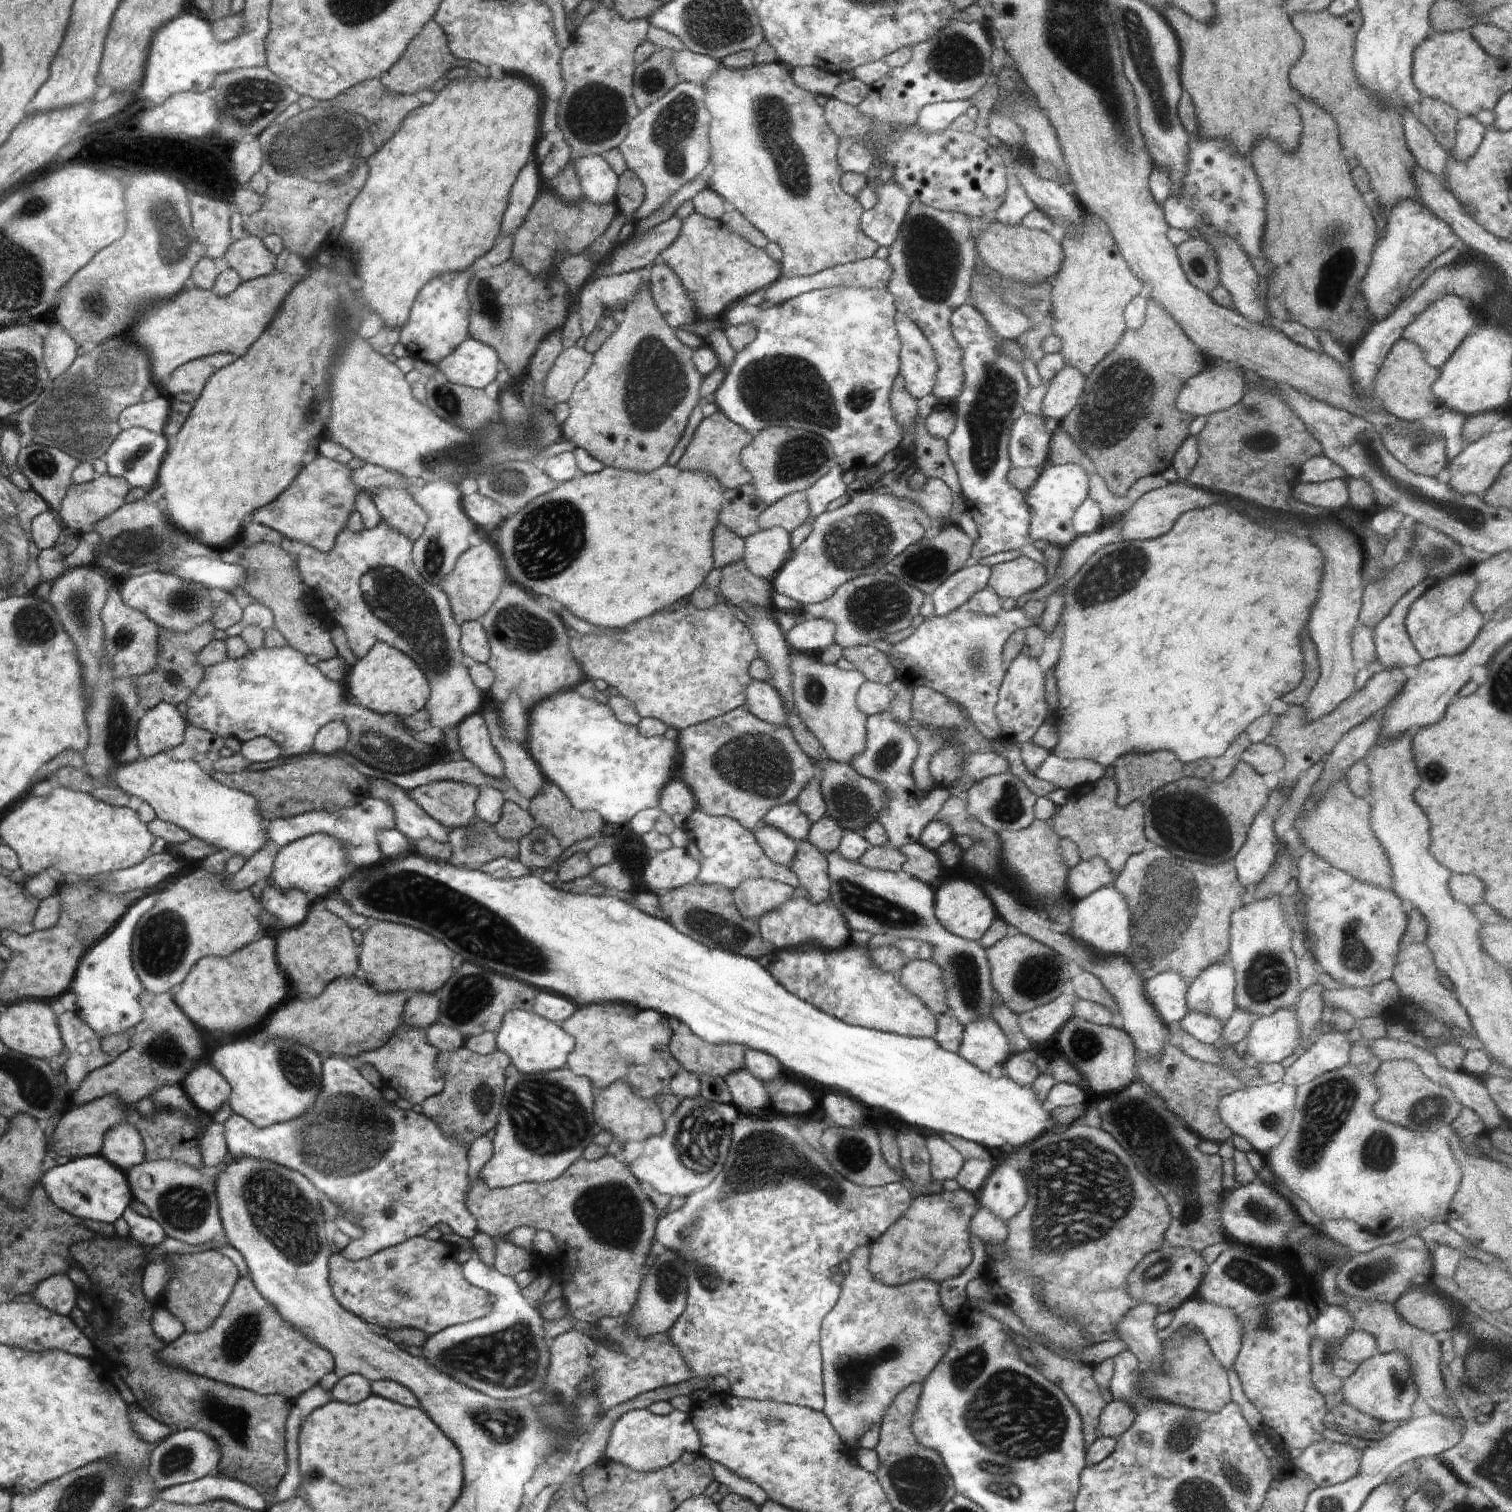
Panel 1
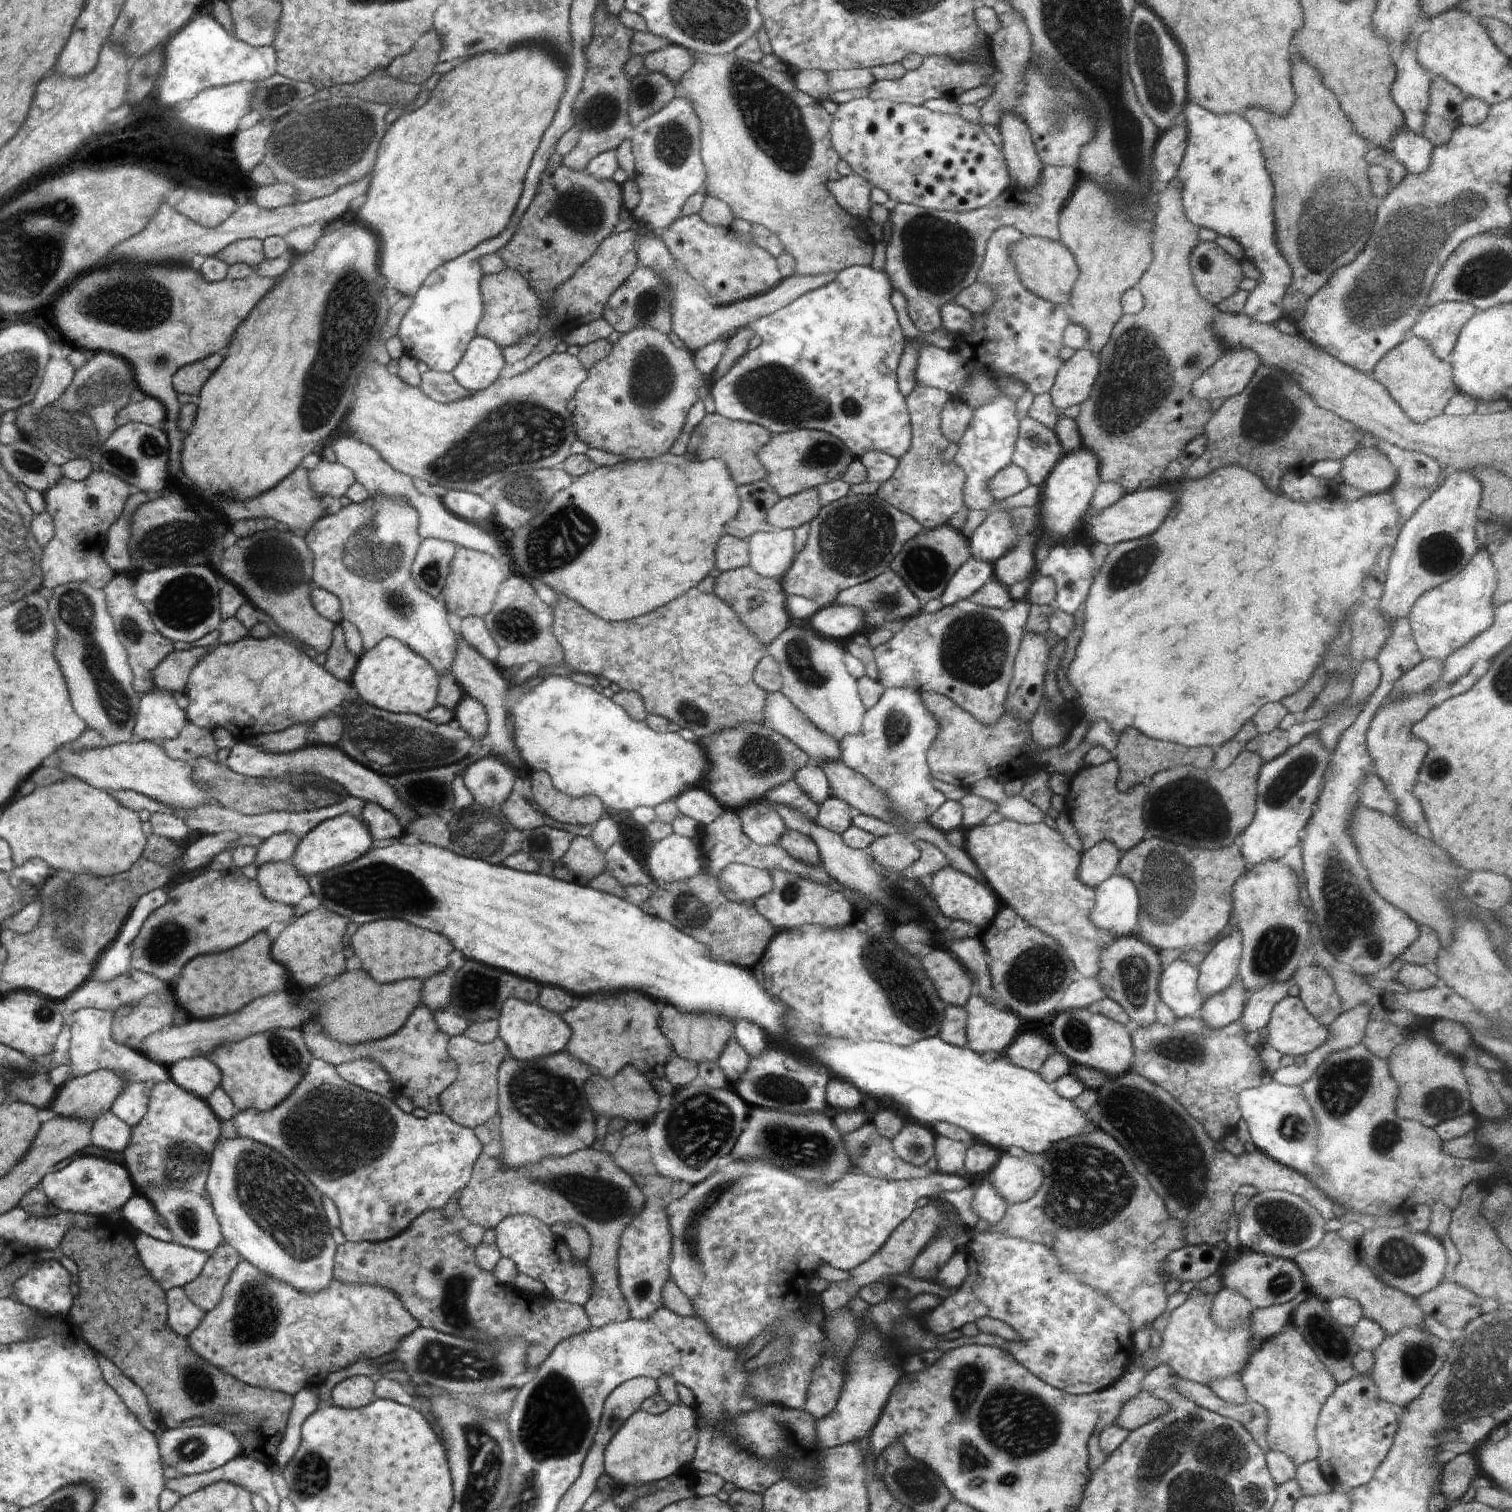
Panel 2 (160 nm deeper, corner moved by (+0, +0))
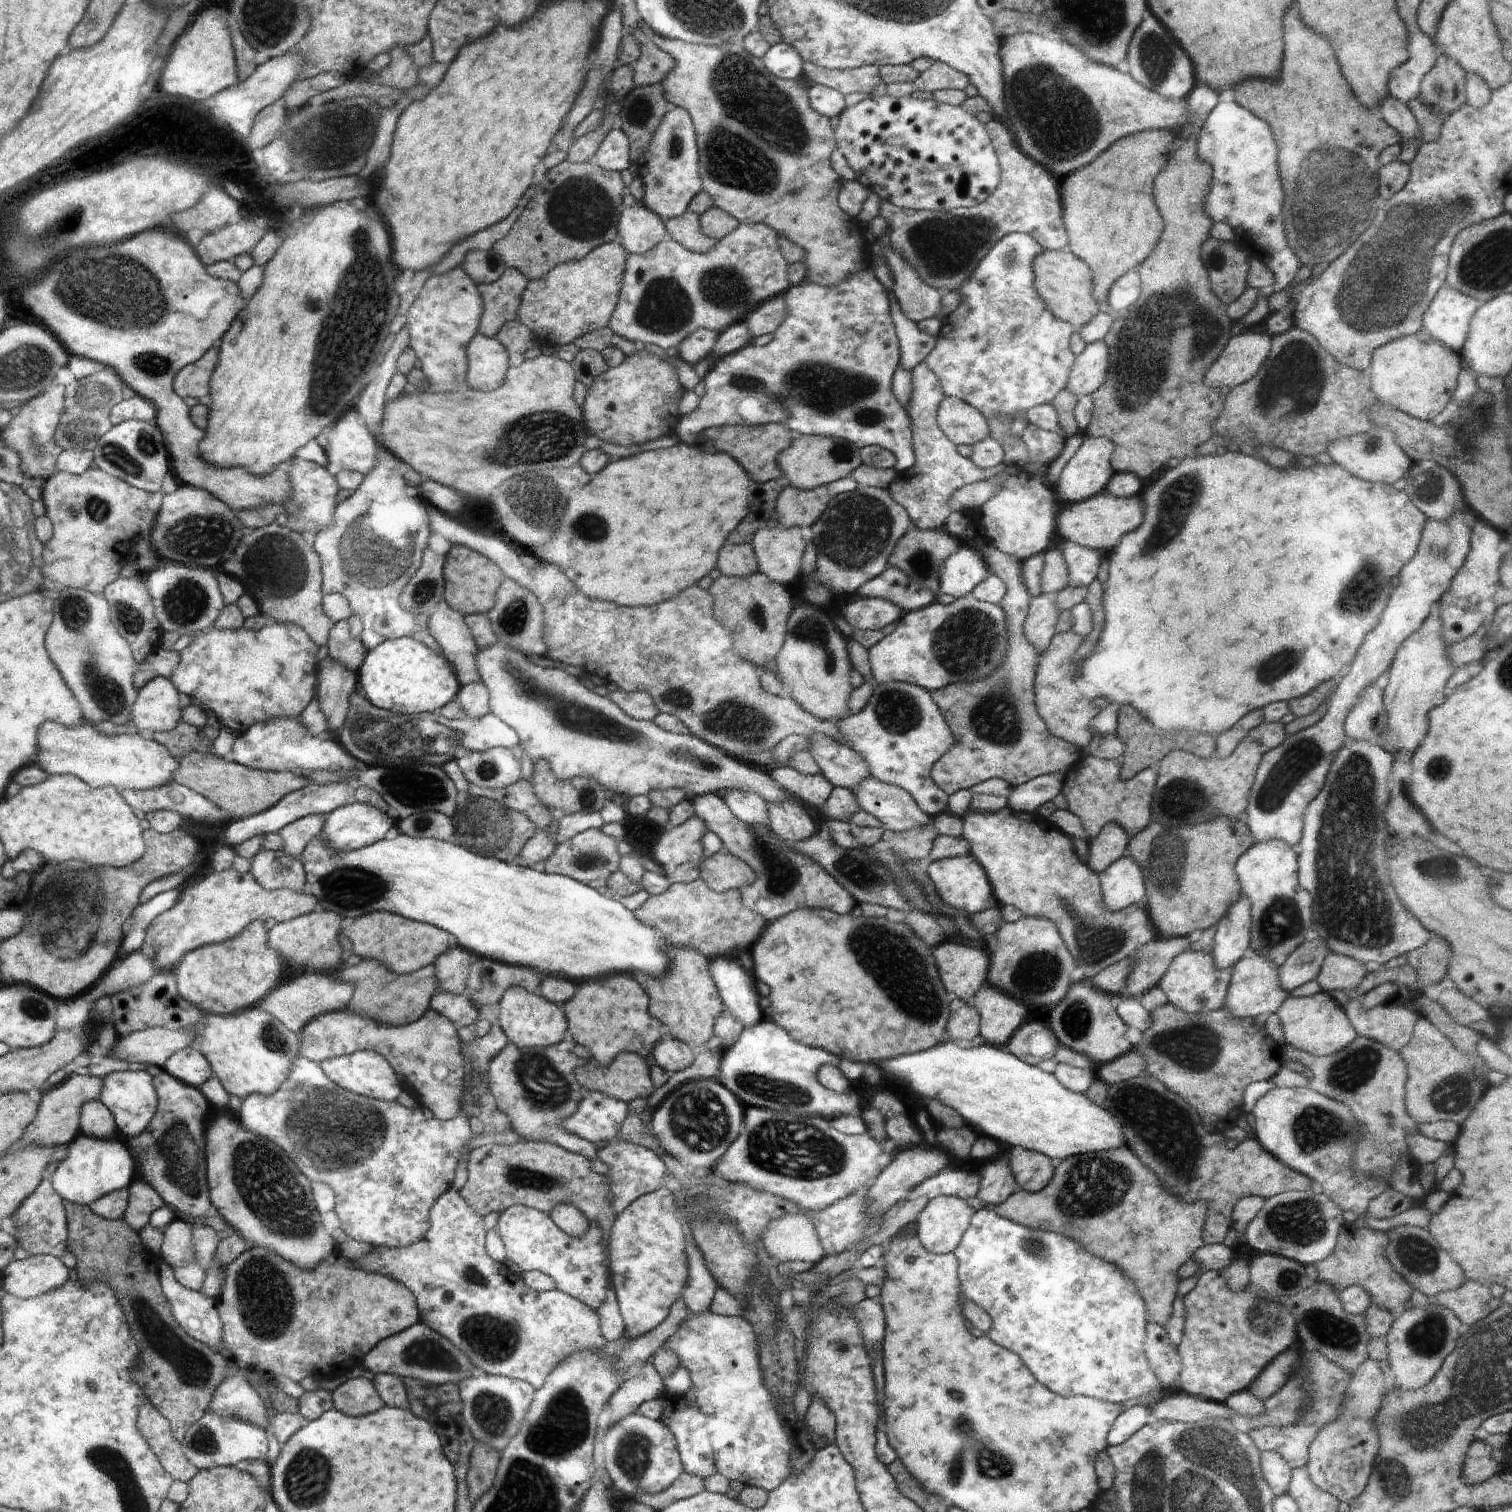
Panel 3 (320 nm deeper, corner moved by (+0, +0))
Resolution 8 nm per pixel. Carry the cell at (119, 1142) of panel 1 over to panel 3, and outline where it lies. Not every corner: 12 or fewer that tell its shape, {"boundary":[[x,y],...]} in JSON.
{"boundary":[[100,1099],[86,1101],[80,1132],[108,1139],[117,1126]]}

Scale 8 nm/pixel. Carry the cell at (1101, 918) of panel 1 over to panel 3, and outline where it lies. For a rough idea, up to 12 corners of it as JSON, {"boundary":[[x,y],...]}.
{"boundary":[[1128,854],[1099,872],[1114,912],[1143,903],[1141,864]]}

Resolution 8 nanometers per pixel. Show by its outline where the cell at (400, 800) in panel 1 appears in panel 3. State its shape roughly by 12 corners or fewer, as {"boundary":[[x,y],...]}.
{"boundary":[[298,717],[257,722],[228,760],[263,771],[354,770]]}

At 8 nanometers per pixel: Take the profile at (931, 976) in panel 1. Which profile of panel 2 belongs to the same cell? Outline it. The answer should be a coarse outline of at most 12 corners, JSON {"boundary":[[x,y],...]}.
{"boundary":[[946,948],[918,962],[944,1004],[965,1007],[974,982]]}

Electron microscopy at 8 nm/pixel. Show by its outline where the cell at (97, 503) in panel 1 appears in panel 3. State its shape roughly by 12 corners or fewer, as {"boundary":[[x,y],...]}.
{"boundary":[[96,466],[41,486],[45,587],[104,594],[150,494]]}

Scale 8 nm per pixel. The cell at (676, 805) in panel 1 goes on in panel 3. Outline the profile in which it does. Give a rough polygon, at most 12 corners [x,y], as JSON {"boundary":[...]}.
{"boundary":[[717,793],[691,798],[752,868],[742,902],[767,923],[799,908],[846,914],[855,898],[820,863]]}

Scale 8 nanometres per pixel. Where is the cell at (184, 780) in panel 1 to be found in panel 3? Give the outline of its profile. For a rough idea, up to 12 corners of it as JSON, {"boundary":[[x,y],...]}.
{"boundary":[[46,722],[48,774],[91,787],[154,789],[180,768],[138,732]]}

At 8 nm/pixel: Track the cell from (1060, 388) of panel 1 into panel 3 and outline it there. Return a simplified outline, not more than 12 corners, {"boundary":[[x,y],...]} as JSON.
{"boundary":[[1088,343],[1075,357],[1066,388],[1090,395],[1107,379],[1109,350]]}

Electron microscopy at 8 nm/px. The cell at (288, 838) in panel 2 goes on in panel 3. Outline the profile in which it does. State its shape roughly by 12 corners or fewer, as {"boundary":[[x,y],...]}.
{"boundary":[[321,815],[281,828],[284,852],[298,858],[323,831]]}

